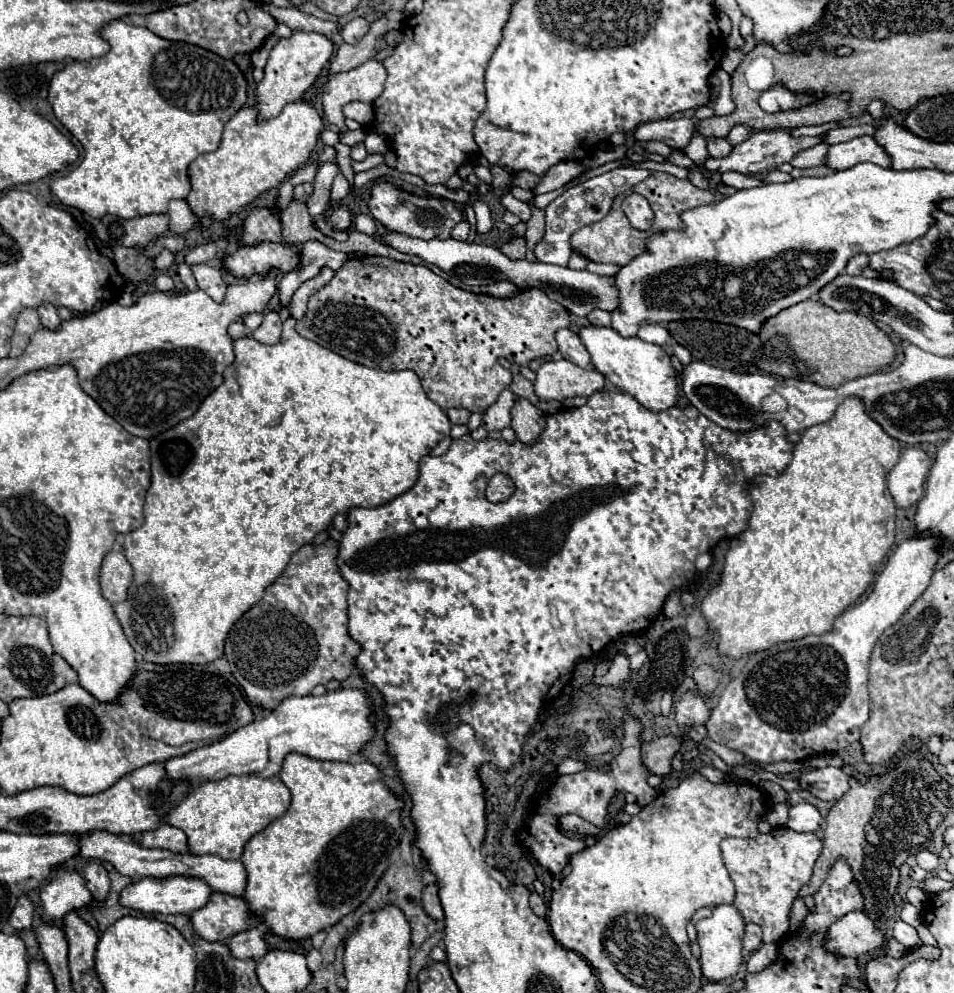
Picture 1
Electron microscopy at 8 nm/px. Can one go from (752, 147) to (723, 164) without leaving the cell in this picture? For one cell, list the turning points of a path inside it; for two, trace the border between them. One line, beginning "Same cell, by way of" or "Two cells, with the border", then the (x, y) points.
Same cell, by way of (749, 158)

